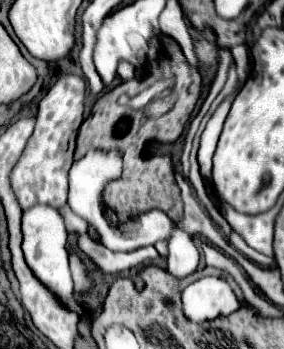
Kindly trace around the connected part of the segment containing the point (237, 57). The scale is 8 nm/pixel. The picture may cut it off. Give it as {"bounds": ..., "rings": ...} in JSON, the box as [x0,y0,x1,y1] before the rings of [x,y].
{"bounds":[230,44,251,86],"rings":[[[245,44],[238,45],[230,49],[232,57],[234,59],[234,66],[240,80],[241,86],[247,80],[250,73],[251,60],[248,51],[248,47]]]}

